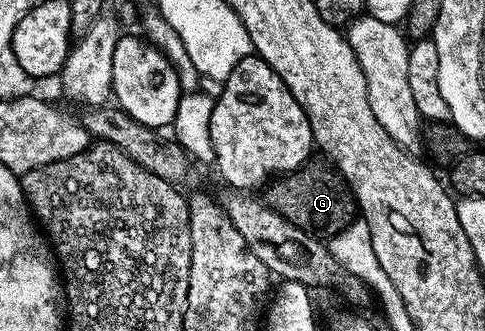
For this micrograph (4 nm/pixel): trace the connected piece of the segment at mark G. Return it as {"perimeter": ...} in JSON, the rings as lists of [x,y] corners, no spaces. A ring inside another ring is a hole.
{"perimeter":[[[322,157],[311,158],[295,171],[271,178],[265,184],[264,198],[266,205],[280,213],[280,217],[292,221],[292,225],[302,231],[316,233],[323,241],[343,231],[356,211],[354,192],[350,190],[346,178],[333,163]]]}

